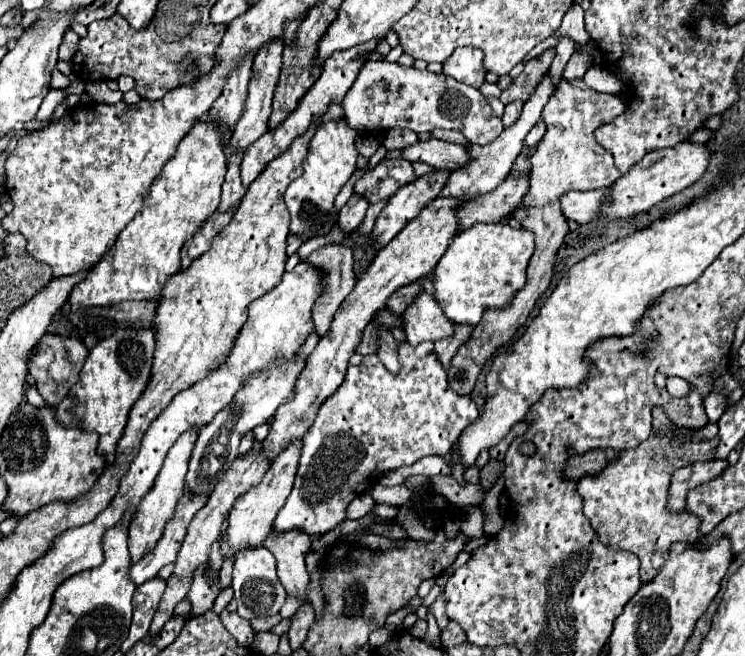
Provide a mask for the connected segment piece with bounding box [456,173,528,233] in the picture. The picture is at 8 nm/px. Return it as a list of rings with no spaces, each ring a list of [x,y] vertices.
[[[510,173],[492,193],[468,201],[456,211],[458,233],[470,229],[476,223],[502,223],[512,211],[522,203],[522,197],[528,191],[528,177],[522,173]]]

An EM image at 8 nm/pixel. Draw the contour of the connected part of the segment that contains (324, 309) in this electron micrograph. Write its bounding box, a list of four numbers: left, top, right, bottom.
[306,243,356,337]

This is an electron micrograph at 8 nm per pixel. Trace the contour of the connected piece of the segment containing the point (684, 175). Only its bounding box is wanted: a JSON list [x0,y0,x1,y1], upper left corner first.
[604,143,710,219]

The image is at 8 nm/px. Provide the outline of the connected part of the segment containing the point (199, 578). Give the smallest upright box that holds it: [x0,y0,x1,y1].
[188,565,220,615]

